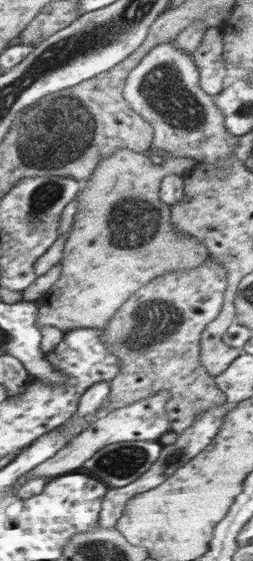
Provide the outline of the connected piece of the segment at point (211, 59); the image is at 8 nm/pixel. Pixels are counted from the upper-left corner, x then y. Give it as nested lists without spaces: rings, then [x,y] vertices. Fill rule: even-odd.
[[[211,26],[203,34],[199,46],[191,52],[191,58],[199,72],[199,86],[209,96],[217,96],[227,86],[227,76],[231,74],[229,68],[223,64],[223,40],[221,30]]]

